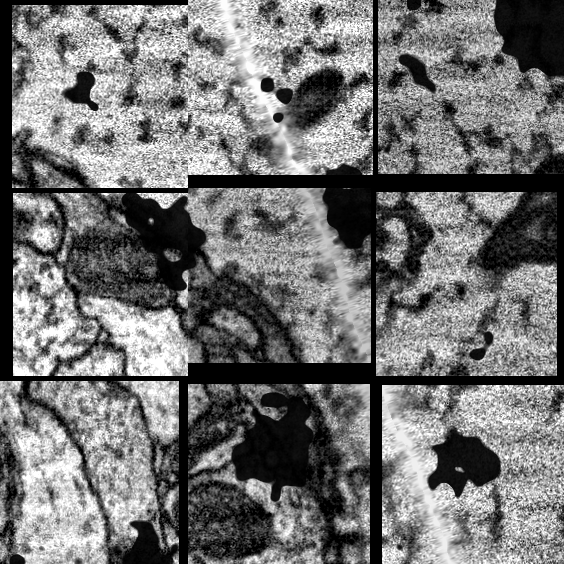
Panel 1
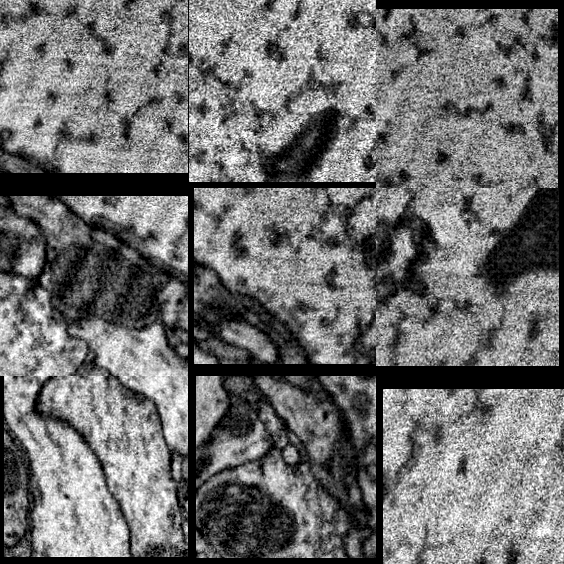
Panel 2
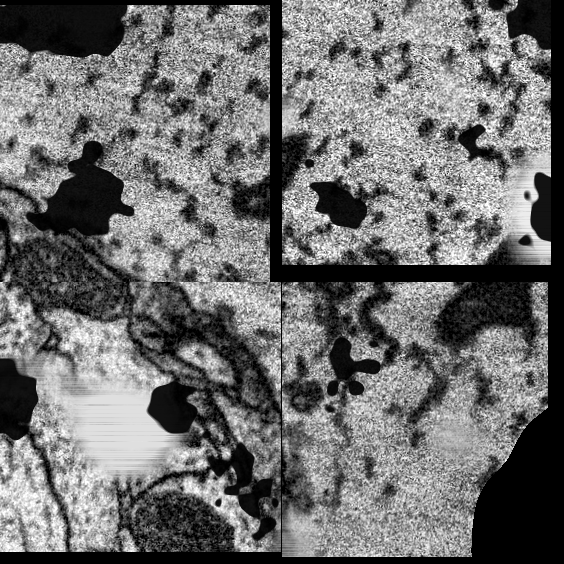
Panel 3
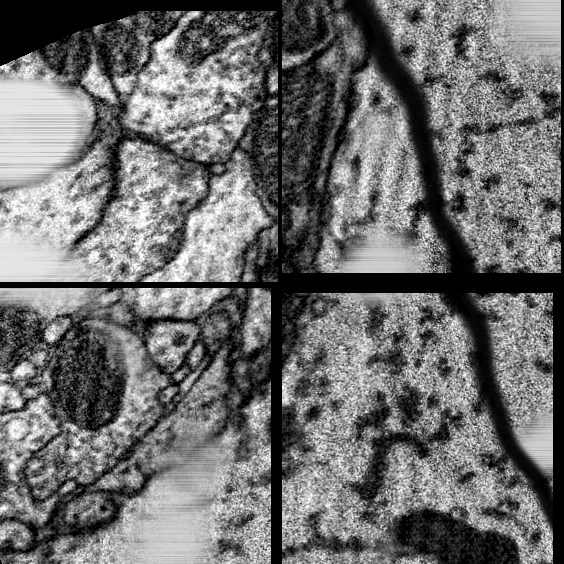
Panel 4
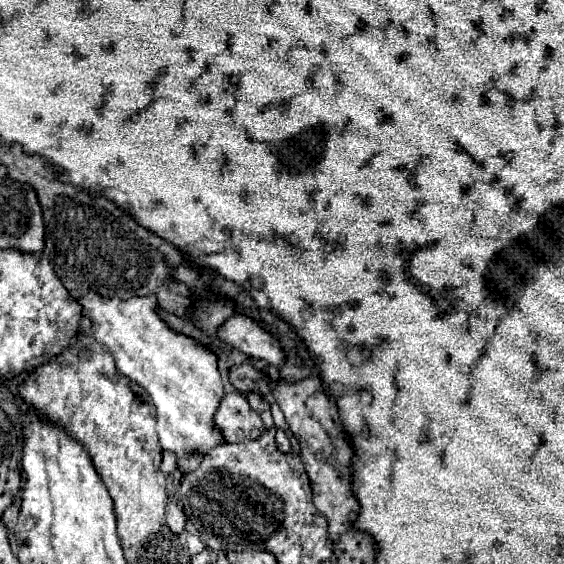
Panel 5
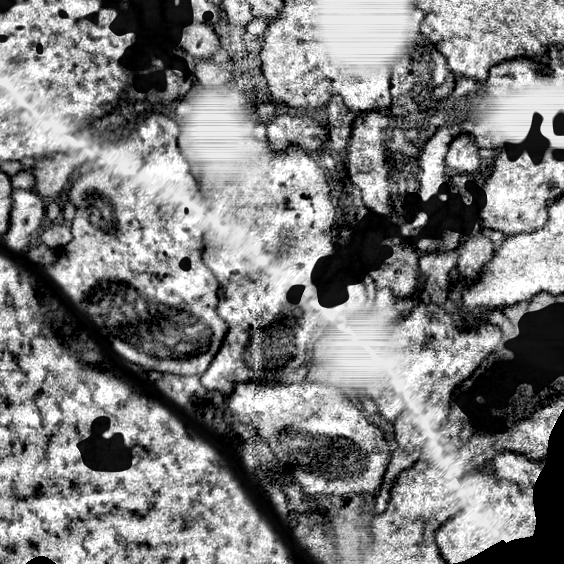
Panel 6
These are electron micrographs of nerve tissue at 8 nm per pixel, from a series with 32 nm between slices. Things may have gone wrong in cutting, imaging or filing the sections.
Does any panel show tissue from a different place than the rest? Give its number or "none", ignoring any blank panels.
6

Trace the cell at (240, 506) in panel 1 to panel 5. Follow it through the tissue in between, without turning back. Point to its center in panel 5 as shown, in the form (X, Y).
(247, 496)

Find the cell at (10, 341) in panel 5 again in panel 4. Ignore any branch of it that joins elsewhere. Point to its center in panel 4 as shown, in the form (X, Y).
(193, 100)

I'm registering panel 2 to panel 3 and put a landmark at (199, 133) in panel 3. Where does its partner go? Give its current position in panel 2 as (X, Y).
(222, 103)

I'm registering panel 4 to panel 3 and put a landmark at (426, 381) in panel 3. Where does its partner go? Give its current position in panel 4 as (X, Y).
(355, 531)

